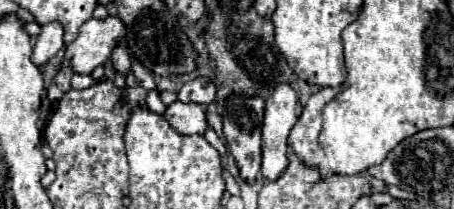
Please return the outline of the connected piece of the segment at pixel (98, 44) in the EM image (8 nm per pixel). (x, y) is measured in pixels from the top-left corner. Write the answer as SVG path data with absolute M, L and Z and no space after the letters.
M118 16L104 20L90 18L82 24L78 38L64 48L64 64L70 64L78 74L90 74L96 66L110 60L112 50L124 44L126 26Z

